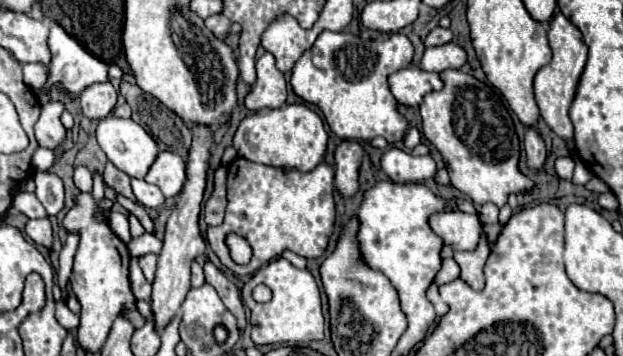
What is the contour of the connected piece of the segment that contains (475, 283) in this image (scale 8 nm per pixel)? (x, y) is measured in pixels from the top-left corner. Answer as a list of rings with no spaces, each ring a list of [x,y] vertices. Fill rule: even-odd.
[[[481,233],[481,240],[476,245],[476,249],[472,251],[456,251],[454,253],[454,259],[456,263],[460,265],[462,273],[460,277],[470,283],[476,291],[480,291],[484,287],[484,275],[482,275],[482,267],[488,259],[488,253],[490,253],[490,241],[485,238],[483,233]]]

